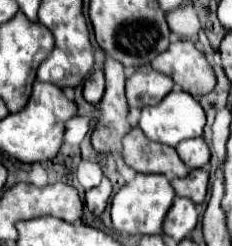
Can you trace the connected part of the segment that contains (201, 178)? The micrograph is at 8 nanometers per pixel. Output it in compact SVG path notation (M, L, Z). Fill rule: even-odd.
M198 168L190 170L186 178L174 178L172 188L176 190L176 196L184 196L196 204L202 204L208 192L208 180L210 180L208 168Z

